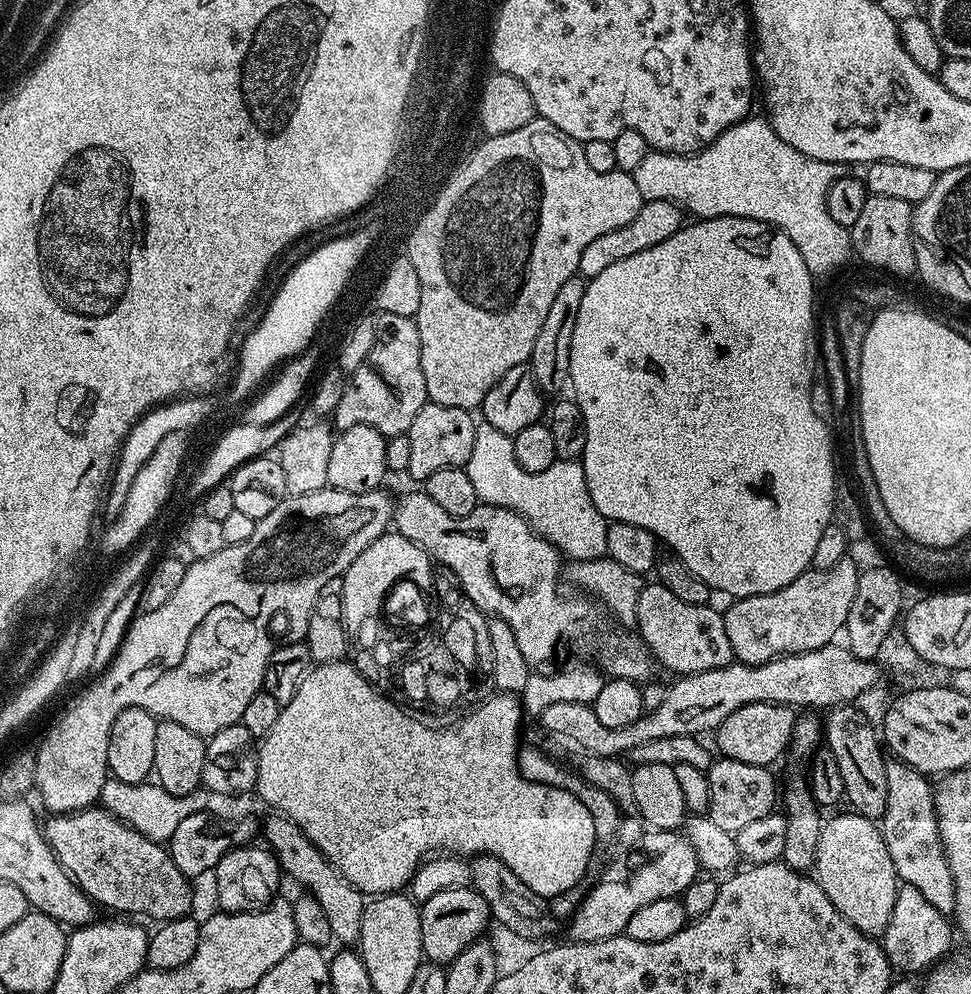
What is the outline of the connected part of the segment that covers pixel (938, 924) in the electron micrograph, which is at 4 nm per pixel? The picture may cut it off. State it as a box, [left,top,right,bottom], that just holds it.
[882,884,954,974]

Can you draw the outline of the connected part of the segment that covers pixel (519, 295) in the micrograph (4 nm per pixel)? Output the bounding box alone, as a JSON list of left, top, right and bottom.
[412,119,645,410]

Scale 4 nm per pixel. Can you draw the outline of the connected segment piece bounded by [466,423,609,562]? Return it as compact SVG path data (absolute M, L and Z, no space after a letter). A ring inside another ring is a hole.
M481 423L474 434L474 450L466 470L478 494L480 504L493 504L514 510L535 532L557 546L568 544L569 561L603 560L608 555L606 534L609 521L594 506L586 486L586 474L580 460L557 459L546 470L527 472L514 458L514 446L506 442L502 430Z

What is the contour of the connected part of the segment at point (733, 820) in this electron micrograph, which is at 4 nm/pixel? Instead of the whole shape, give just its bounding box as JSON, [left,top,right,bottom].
[706,758,778,834]

